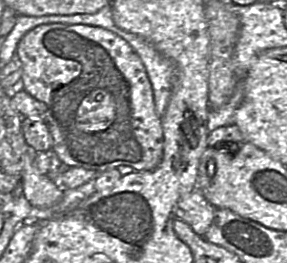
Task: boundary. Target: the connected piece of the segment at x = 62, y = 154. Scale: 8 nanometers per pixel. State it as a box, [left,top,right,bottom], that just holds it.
[16,24,163,173]

